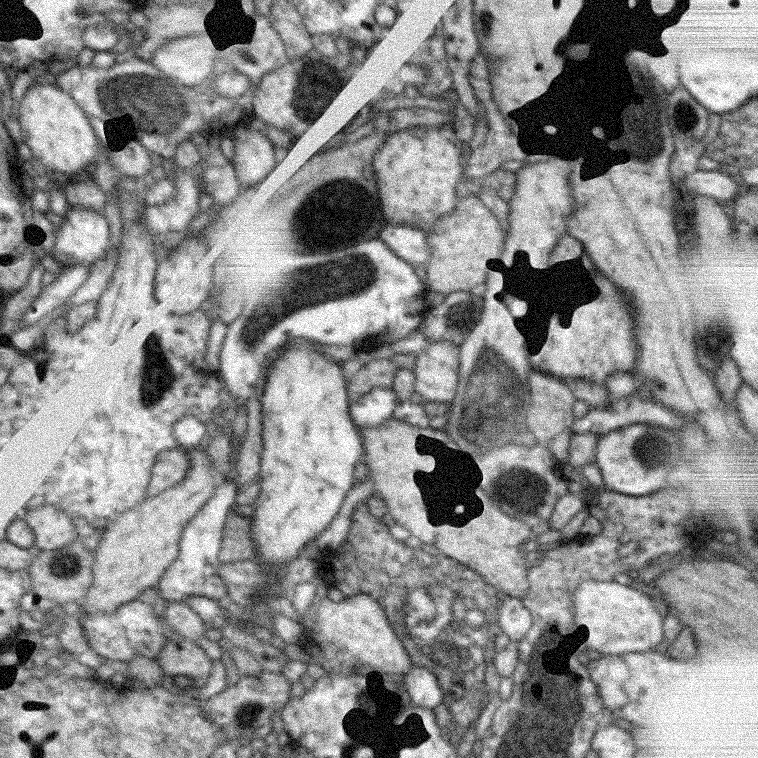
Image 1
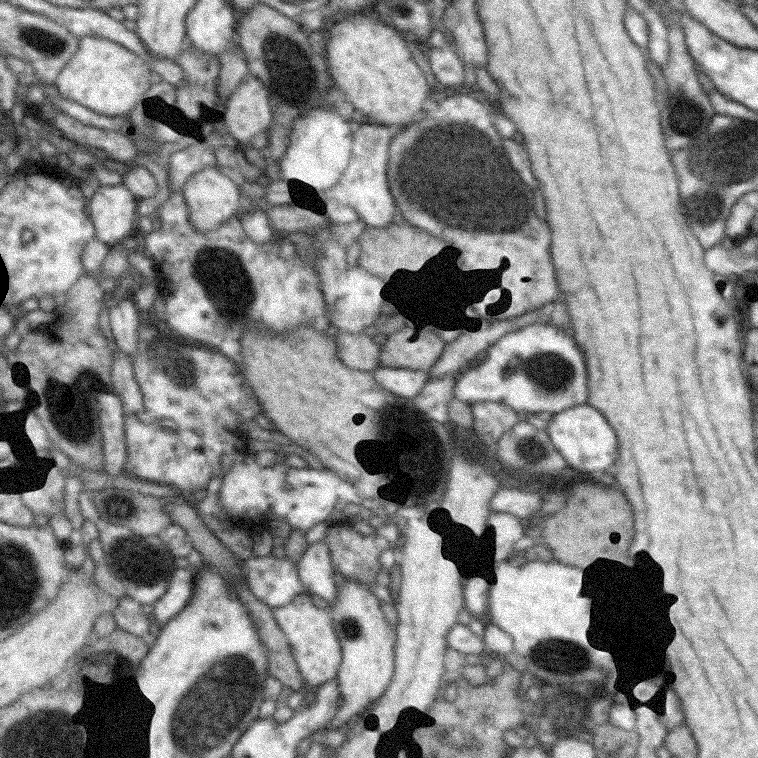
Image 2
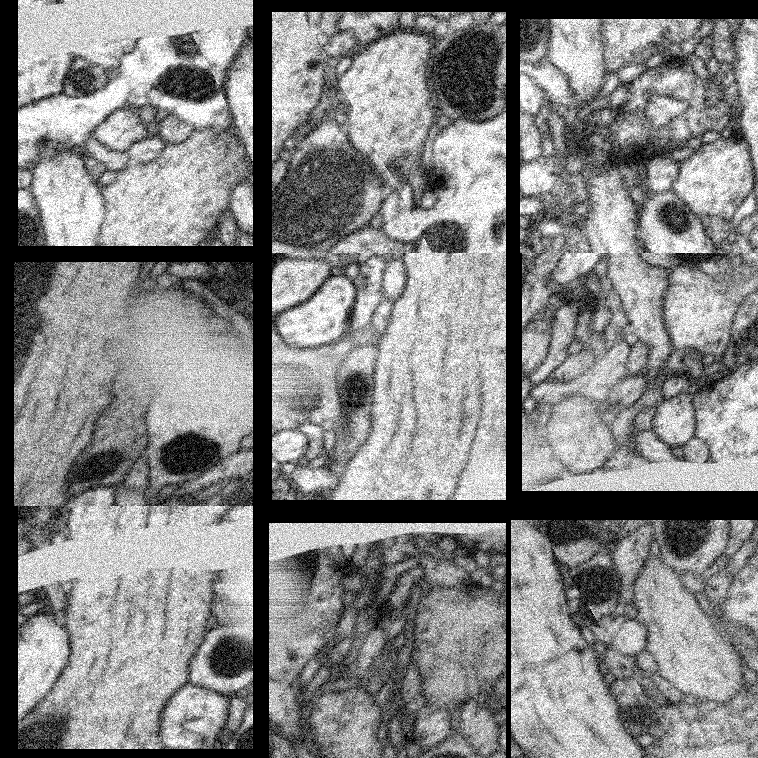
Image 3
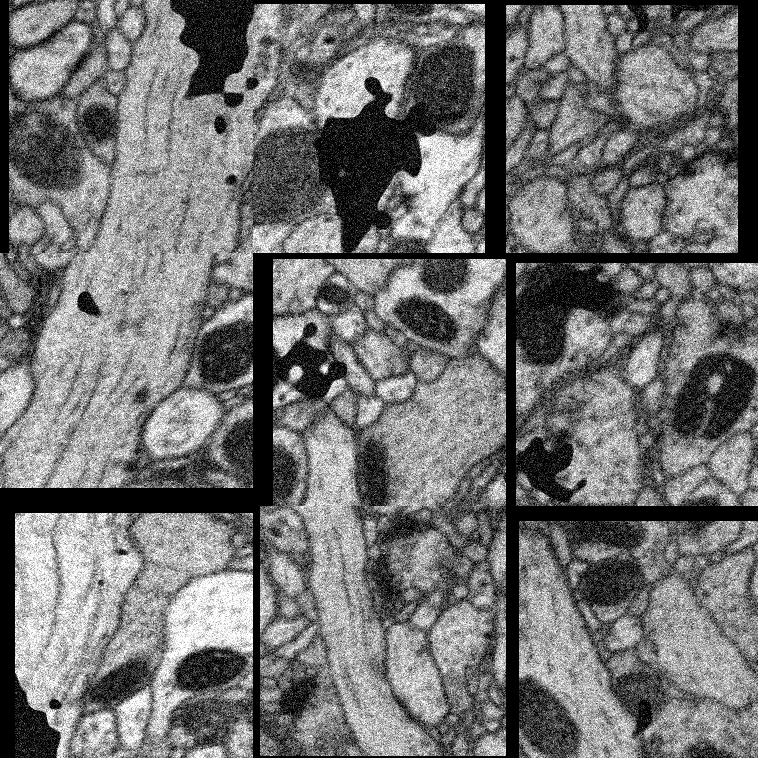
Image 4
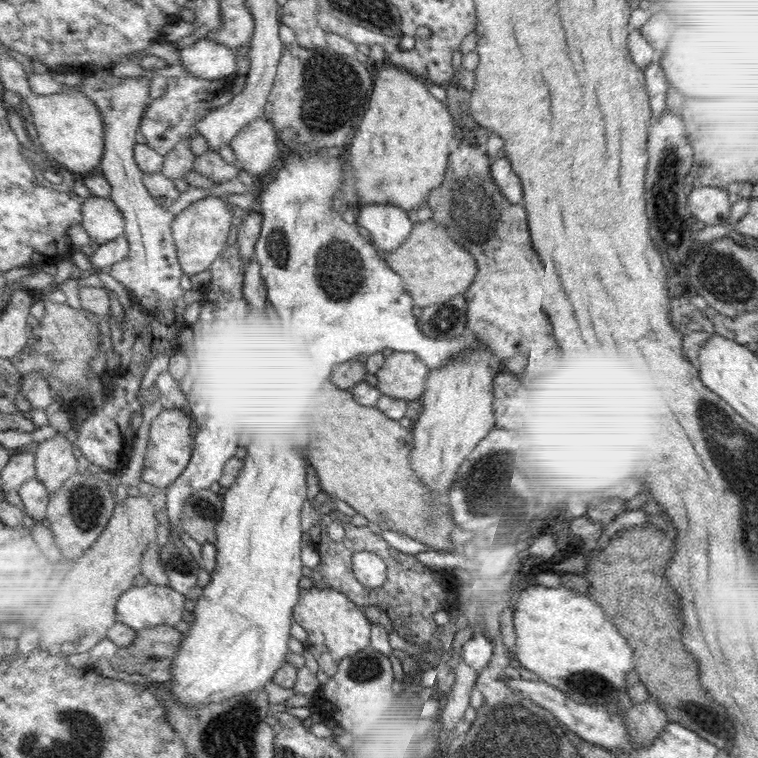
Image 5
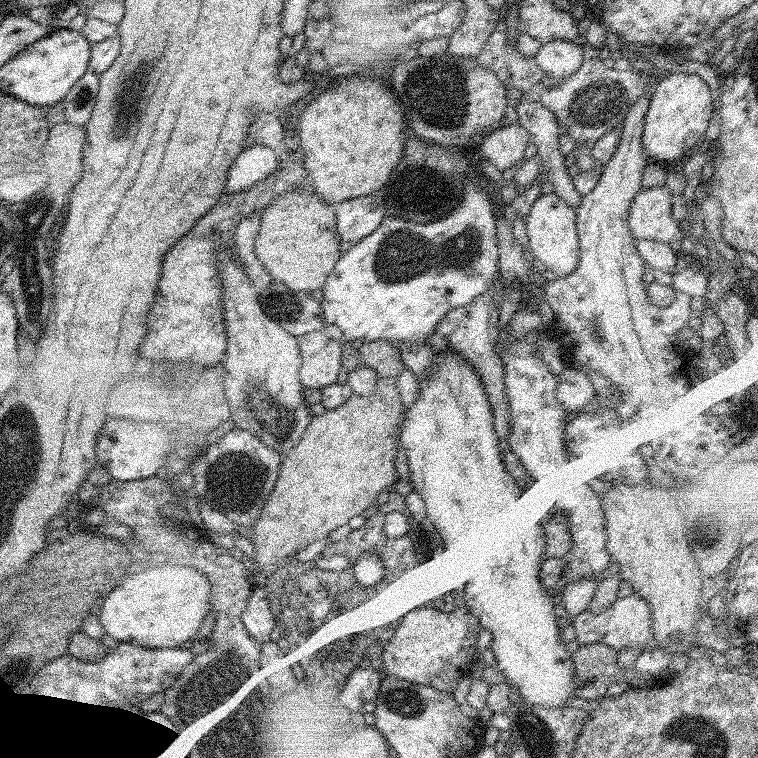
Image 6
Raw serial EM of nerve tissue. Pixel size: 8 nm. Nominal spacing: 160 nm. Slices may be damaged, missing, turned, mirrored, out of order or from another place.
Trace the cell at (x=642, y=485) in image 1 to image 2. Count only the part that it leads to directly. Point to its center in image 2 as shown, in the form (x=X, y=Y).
(x=584, y=439)

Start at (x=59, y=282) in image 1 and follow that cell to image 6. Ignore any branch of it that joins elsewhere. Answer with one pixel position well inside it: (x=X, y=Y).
(x=659, y=257)

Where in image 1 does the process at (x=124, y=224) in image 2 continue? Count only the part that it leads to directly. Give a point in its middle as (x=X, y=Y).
(x=84, y=238)

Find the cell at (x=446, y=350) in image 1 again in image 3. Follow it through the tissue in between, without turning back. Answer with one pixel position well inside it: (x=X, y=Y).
(x=123, y=128)

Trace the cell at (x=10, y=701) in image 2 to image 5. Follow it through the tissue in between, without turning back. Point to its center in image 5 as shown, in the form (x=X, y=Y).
(x=82, y=610)

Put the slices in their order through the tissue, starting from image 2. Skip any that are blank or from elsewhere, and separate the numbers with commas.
2, 4, 3, 5, 6, 1

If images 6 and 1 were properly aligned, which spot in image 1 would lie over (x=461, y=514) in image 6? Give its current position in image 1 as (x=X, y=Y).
(x=297, y=531)

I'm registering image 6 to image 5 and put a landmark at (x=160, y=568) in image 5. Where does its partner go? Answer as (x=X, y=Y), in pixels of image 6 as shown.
(x=611, y=577)

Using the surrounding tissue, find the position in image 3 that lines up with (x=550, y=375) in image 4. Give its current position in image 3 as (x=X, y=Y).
(x=300, y=637)

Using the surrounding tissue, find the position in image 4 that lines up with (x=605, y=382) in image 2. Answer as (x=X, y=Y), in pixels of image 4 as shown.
(x=171, y=361)

